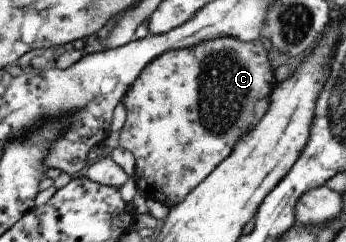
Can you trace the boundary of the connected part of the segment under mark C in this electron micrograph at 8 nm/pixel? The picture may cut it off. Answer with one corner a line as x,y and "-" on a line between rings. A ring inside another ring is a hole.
220,36
220,38
212,38
210,41
200,42
192,47
168,50
168,52
160,54
158,58
154,58
142,68
140,74
136,76
136,80
132,82
132,85
126,90
126,94
120,100
126,112
126,120
118,132
119,147
128,150
134,156
134,174
132,174
132,177
136,191
142,198
153,199
170,208
175,203
181,202
198,184
202,183
202,180
206,179
206,176
210,175
210,172
214,171
214,168
218,167
218,164
222,163
222,160
230,155
240,136
246,135
248,132
248,126
254,118
253,107
256,101
269,96
273,90
275,78
266,56
267,51
262,40
242,42
242,40
232,36

